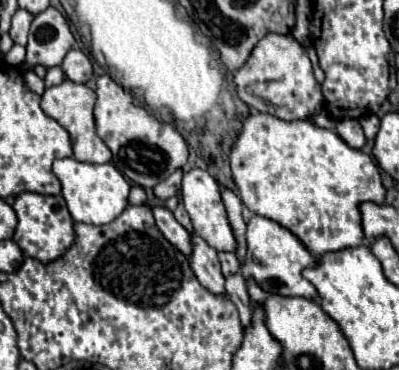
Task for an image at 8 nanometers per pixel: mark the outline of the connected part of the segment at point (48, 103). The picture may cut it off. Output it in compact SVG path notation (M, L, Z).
M65 79L61 85L45 89L43 99L41 99L41 109L49 117L53 117L69 133L71 143L73 143L73 157L77 161L109 163L111 161L111 151L109 151L109 147L95 133L93 105L95 105L95 91L89 89L87 85L77 85L77 83L69 81L69 79Z

